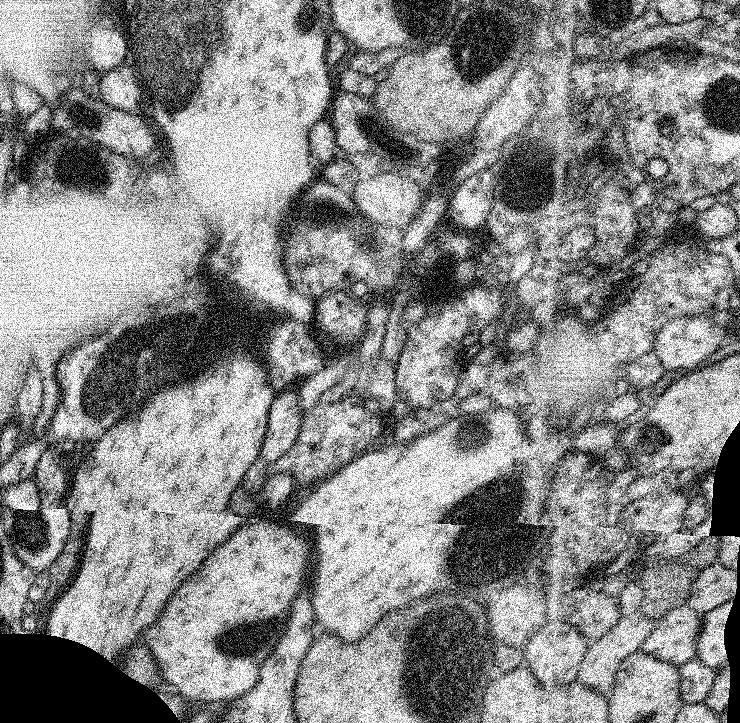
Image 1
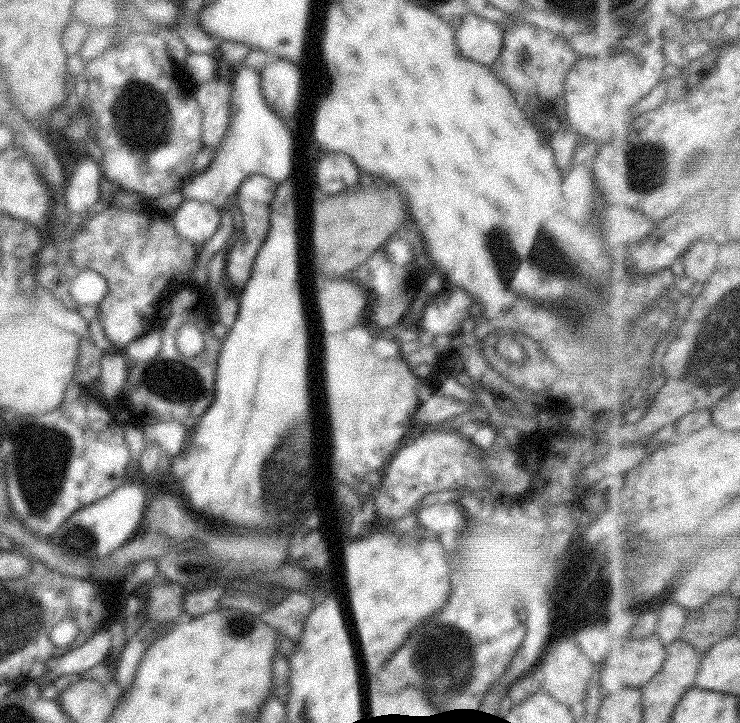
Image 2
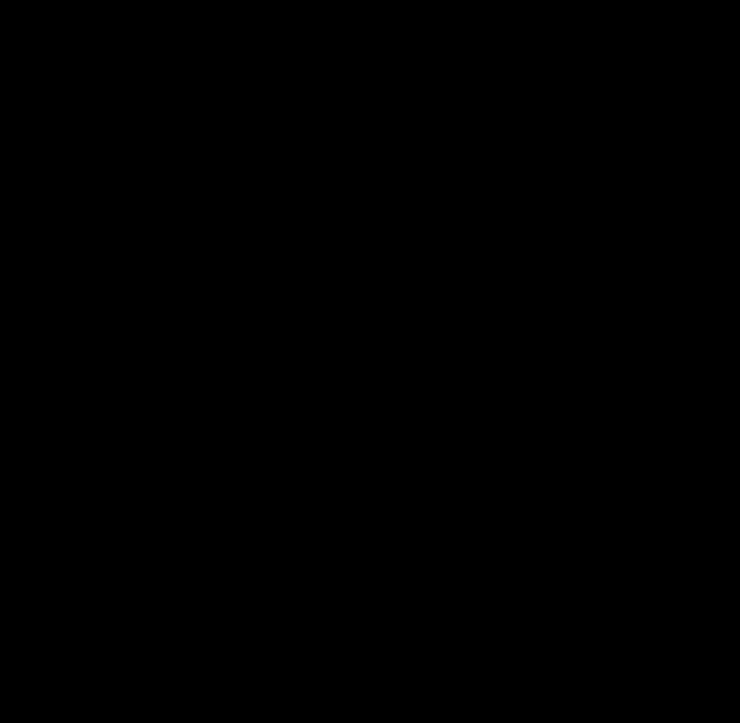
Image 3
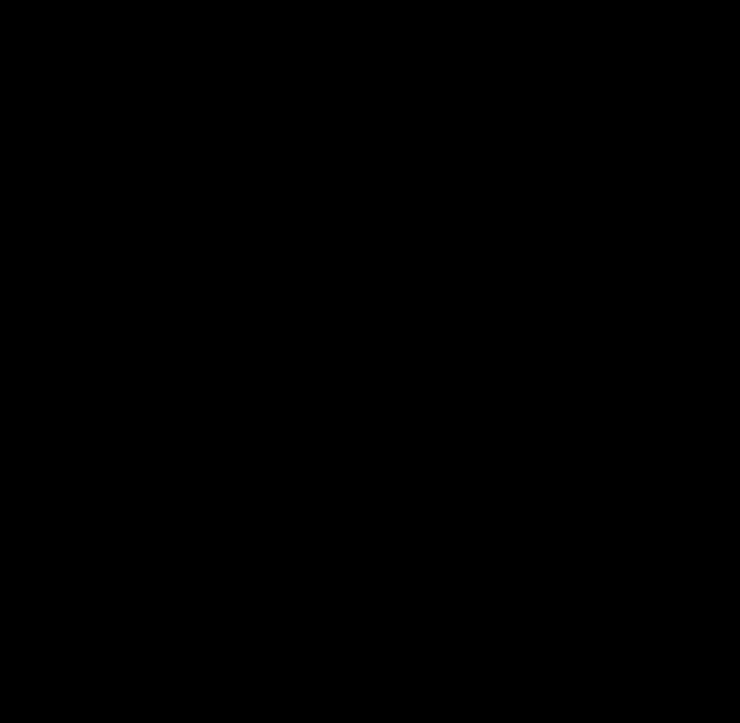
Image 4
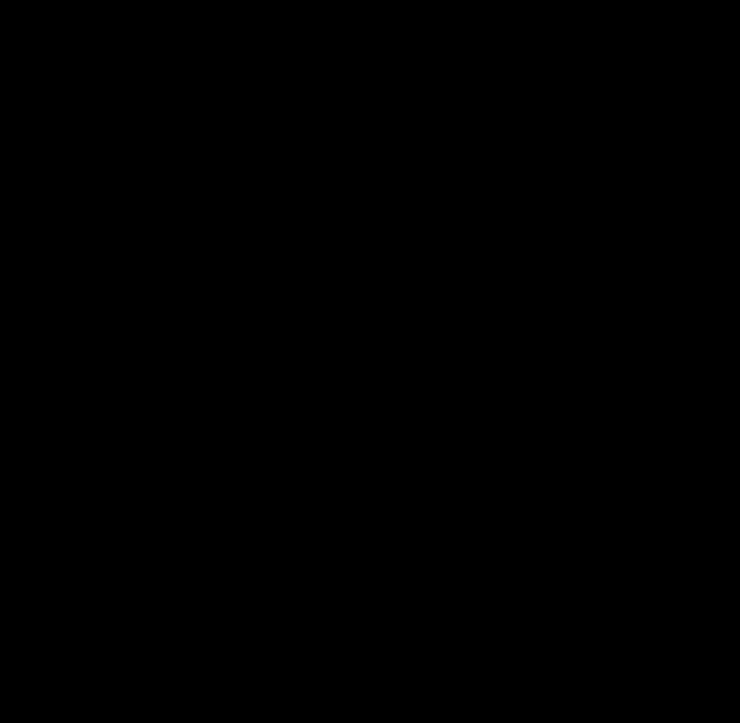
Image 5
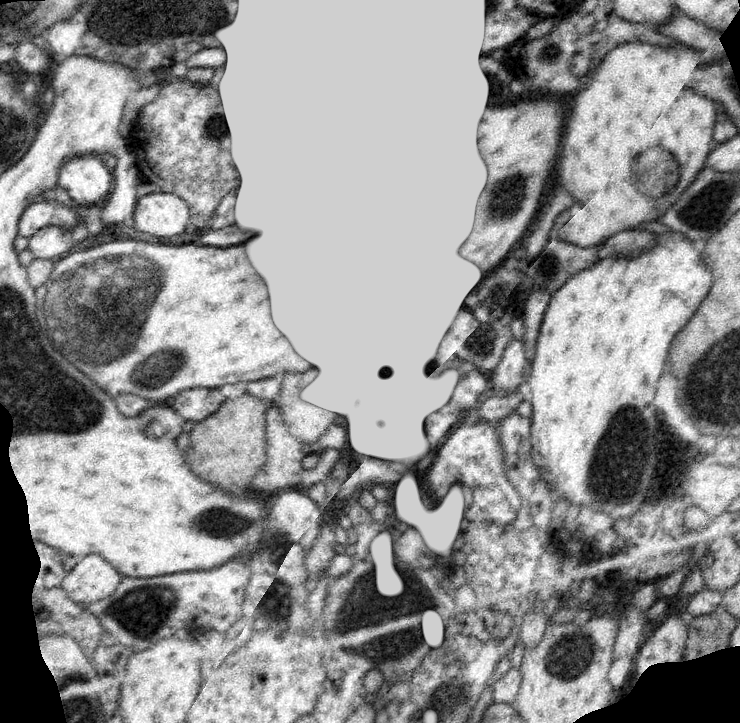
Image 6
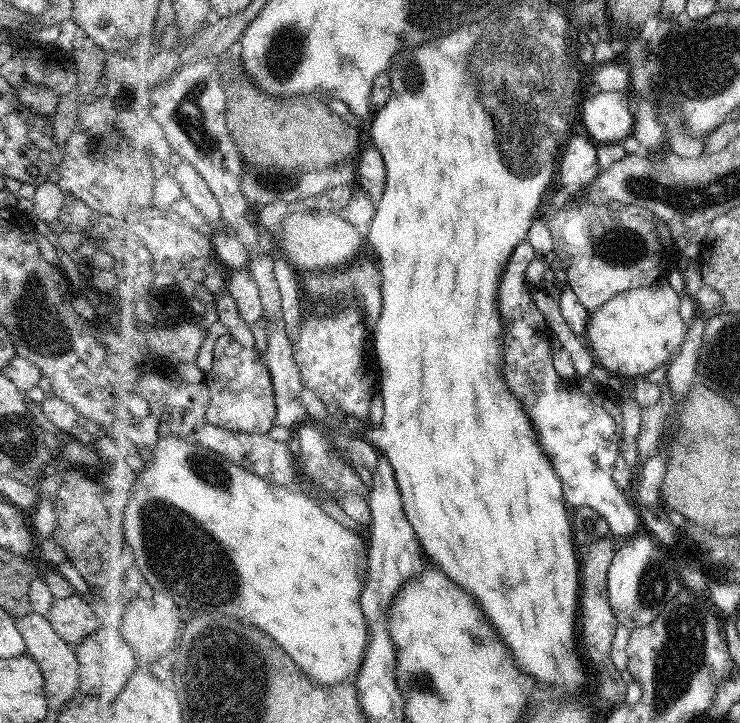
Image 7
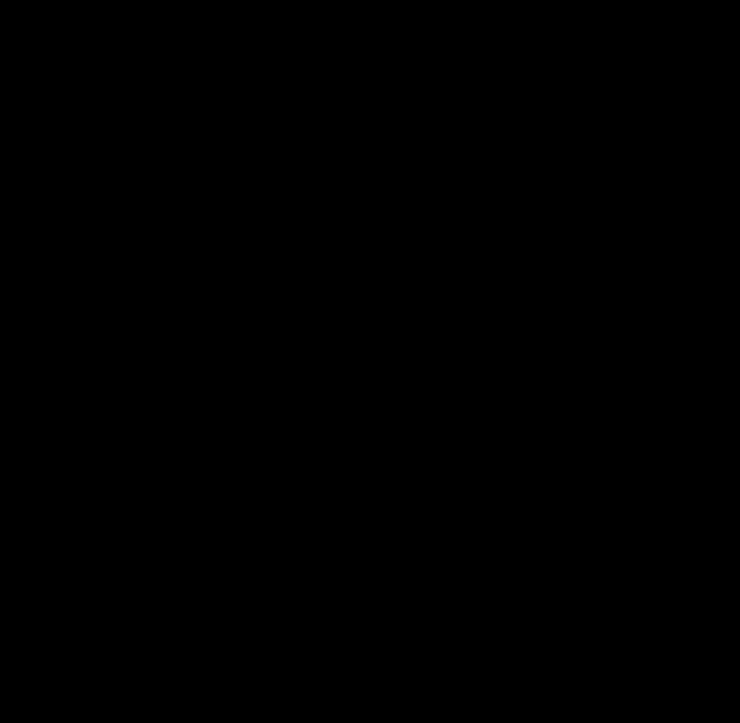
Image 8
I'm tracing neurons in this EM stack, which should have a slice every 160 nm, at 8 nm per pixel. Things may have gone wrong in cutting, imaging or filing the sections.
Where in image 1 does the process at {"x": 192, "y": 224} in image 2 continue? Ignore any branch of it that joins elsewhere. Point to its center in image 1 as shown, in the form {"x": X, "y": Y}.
{"x": 118, "y": 88}

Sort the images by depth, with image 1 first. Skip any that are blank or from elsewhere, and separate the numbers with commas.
1, 7, 6, 2

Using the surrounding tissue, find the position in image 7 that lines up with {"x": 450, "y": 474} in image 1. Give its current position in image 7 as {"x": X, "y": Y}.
{"x": 203, "y": 493}

